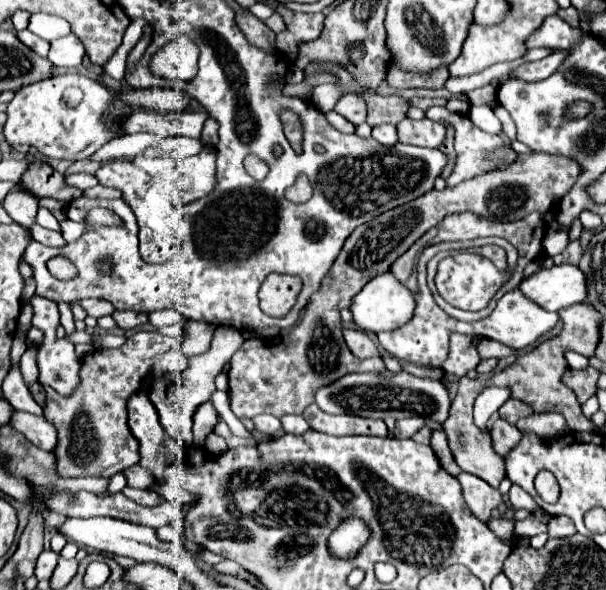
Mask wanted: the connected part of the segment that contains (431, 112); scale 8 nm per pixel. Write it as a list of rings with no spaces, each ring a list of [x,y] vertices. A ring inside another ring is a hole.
[[[433,106],[425,112],[425,116],[435,122],[447,122],[455,128],[457,164],[453,174],[447,178],[447,186],[455,186],[457,182],[485,174],[489,170],[489,160],[485,160],[485,154],[505,144],[501,136],[487,134],[473,126],[465,114],[451,114],[447,108]]]

